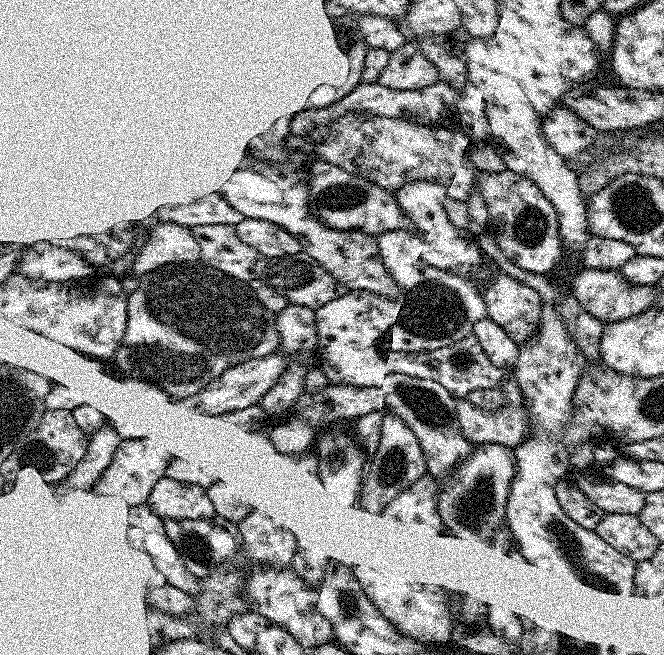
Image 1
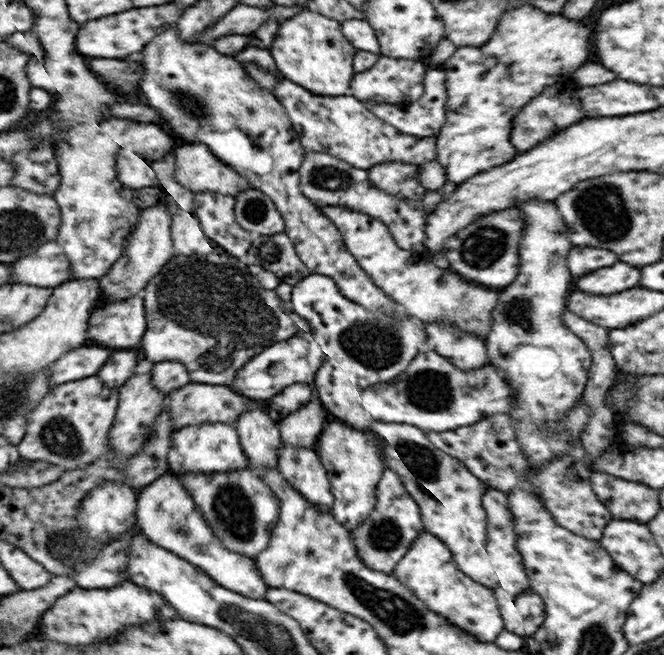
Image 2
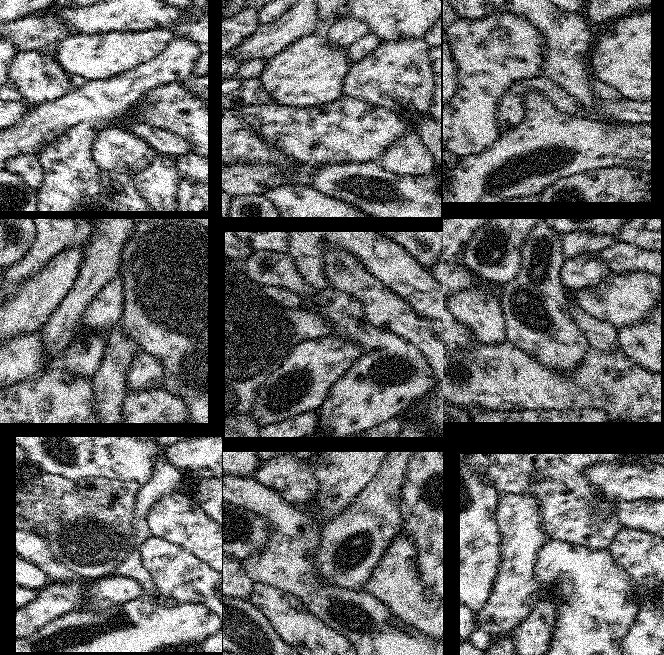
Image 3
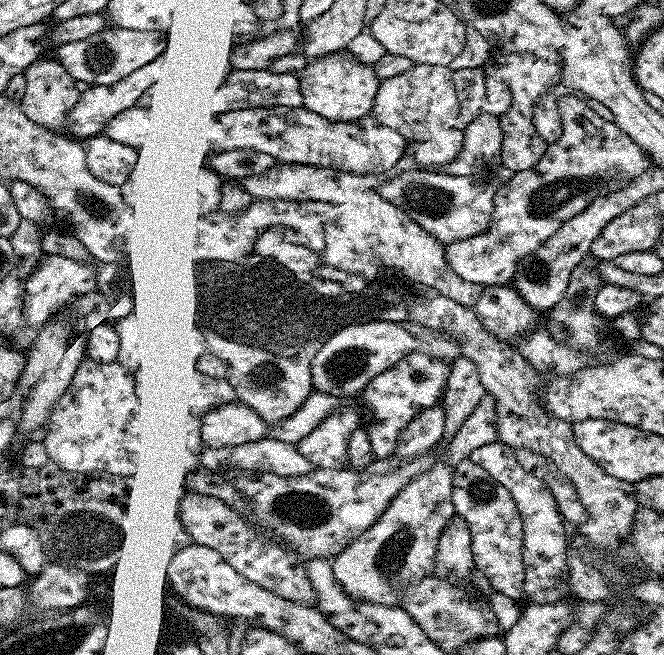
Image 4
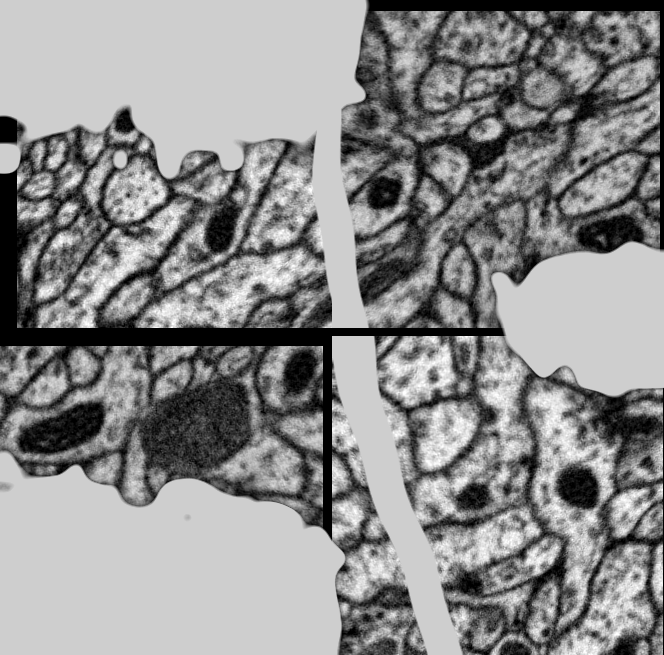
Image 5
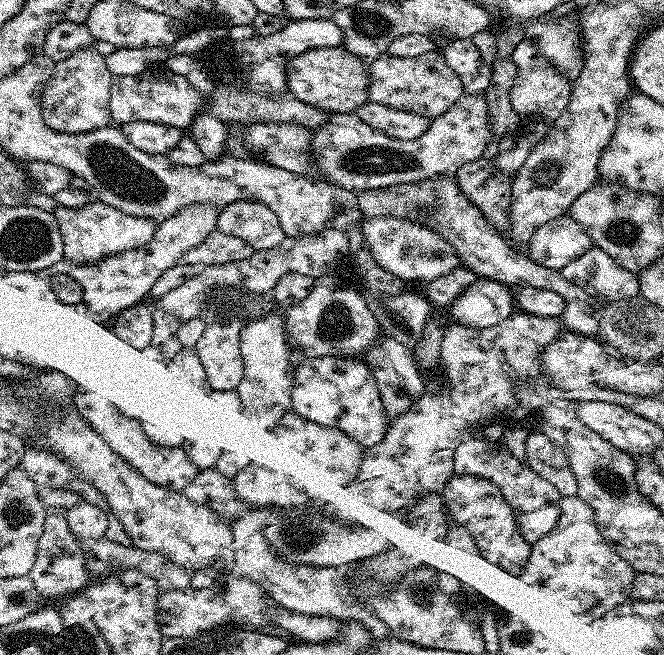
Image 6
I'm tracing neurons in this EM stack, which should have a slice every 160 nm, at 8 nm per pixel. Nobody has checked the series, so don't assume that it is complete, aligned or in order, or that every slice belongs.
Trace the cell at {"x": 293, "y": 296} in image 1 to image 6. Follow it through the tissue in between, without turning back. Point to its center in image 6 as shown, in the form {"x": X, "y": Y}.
{"x": 218, "y": 248}

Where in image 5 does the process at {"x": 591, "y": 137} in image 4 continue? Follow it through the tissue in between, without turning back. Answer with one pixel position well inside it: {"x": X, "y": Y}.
{"x": 385, "y": 200}

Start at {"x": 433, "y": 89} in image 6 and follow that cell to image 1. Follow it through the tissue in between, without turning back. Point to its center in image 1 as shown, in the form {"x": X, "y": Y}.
{"x": 409, "y": 68}

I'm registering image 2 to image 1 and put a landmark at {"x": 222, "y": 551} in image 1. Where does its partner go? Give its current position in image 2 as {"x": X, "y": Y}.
{"x": 257, "y": 520}

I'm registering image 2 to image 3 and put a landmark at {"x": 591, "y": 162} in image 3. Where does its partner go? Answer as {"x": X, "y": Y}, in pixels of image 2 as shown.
{"x": 618, "y": 164}

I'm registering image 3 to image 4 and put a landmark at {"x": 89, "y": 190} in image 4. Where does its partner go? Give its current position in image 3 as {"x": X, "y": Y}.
{"x": 110, "y": 173}

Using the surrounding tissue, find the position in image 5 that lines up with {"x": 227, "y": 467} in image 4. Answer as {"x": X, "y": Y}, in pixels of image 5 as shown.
{"x": 356, "y": 547}

